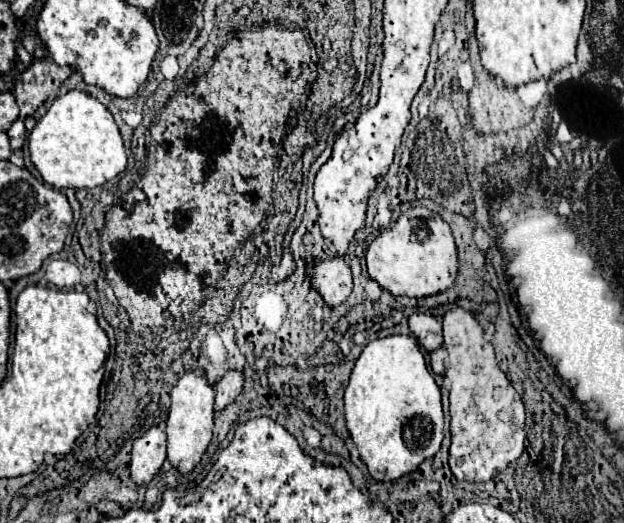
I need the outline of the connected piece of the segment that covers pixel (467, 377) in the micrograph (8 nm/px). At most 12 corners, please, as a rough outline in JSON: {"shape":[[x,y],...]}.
{"shape":[[443,317],[457,481],[525,449],[525,407],[477,319]]}

